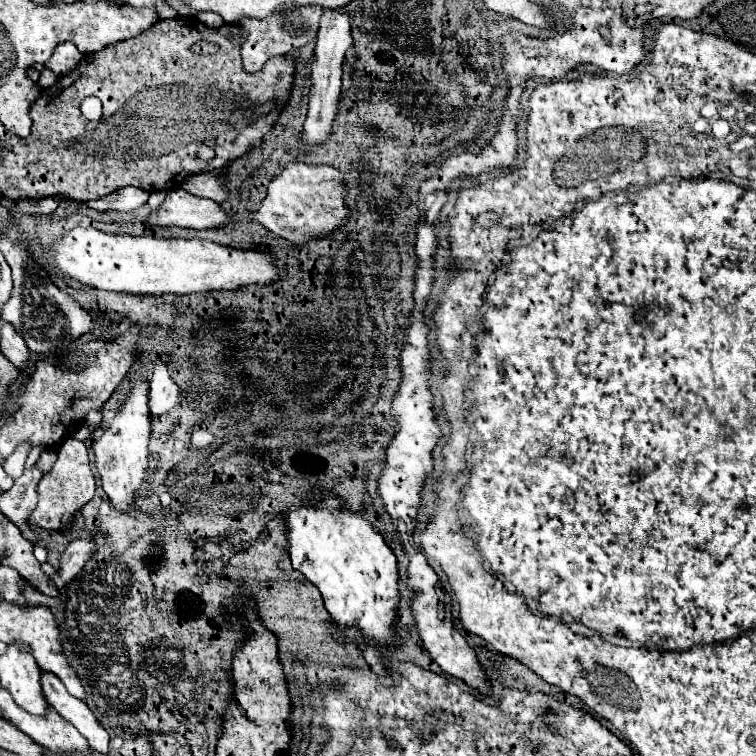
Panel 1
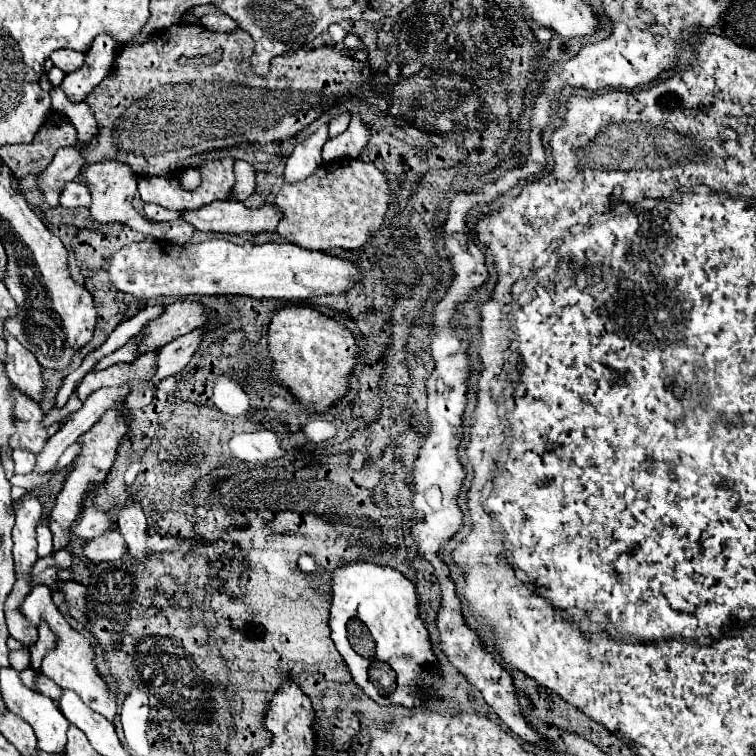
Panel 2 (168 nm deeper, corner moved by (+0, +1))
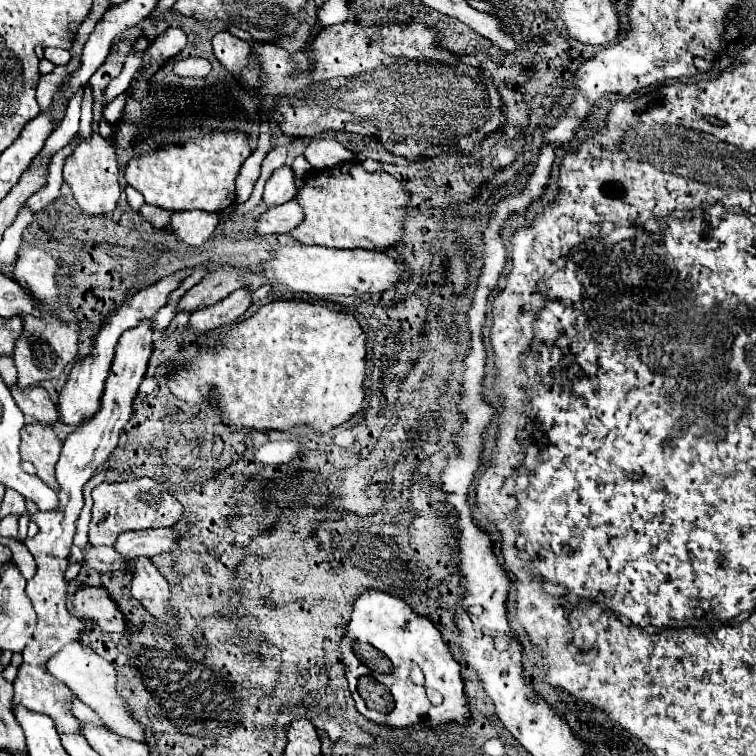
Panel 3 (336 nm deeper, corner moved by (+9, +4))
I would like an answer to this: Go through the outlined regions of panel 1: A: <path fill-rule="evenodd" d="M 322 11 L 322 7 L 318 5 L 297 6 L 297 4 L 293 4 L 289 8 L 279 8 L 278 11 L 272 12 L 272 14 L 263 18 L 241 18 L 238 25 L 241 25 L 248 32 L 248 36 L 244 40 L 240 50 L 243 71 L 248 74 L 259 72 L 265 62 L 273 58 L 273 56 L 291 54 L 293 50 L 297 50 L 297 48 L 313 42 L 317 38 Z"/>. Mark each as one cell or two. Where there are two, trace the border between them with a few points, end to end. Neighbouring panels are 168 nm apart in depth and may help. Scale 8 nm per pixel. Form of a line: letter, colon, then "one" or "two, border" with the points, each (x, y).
A: one

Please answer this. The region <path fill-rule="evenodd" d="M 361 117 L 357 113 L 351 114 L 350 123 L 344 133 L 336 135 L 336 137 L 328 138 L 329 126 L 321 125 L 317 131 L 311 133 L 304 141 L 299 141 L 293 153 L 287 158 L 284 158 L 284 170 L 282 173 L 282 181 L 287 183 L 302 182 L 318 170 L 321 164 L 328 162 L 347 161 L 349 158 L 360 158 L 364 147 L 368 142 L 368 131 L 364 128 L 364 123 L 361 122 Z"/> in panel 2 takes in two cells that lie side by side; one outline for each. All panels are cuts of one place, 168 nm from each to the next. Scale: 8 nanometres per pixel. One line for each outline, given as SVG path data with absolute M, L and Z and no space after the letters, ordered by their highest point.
M357 113L351 114L350 123L344 133L328 138L322 150L324 163L360 158L368 142L368 131Z
M321 125L317 131L311 133L304 141L299 141L293 153L284 158L284 170L282 181L287 183L302 182L318 170L324 164L322 150L325 142L328 141L329 126Z

